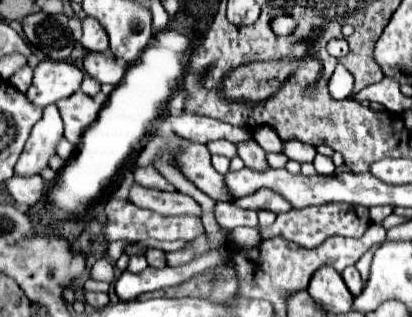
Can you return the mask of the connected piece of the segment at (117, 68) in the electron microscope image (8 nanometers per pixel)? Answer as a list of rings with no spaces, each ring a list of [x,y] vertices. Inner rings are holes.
[[[93,52],[83,60],[85,74],[95,78],[99,84],[117,86],[125,76],[125,64],[119,62],[111,52]]]

